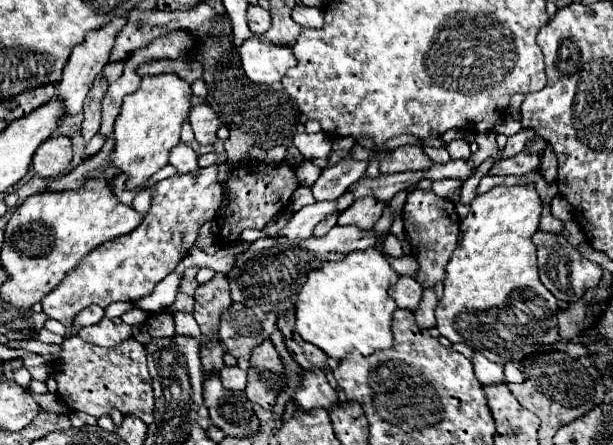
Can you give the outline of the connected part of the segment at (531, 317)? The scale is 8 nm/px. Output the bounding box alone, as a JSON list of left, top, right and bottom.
[436,185,558,363]

